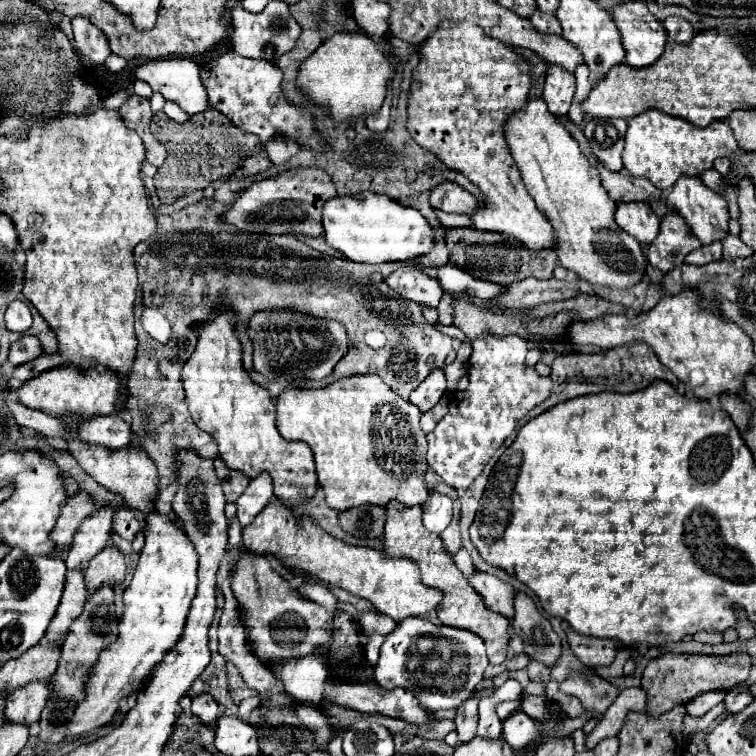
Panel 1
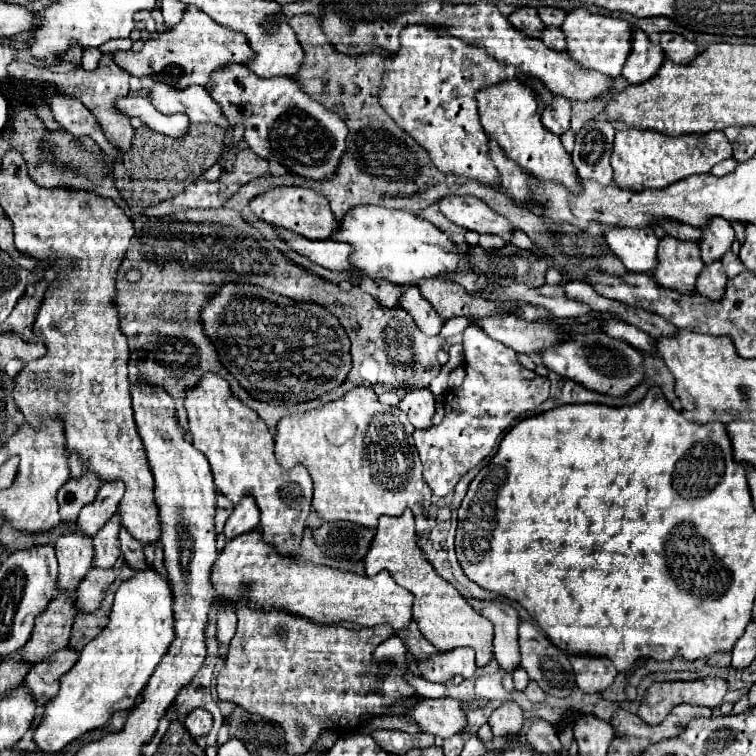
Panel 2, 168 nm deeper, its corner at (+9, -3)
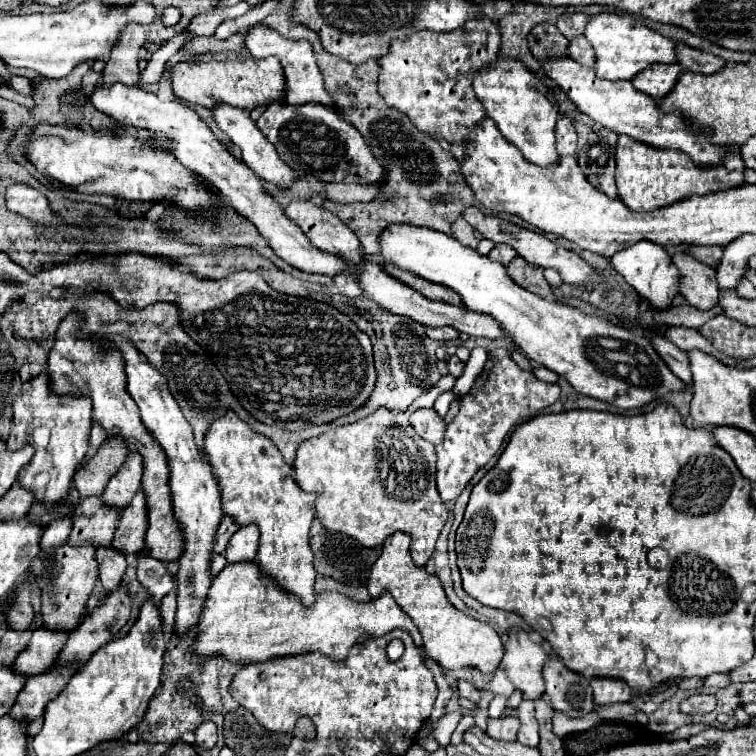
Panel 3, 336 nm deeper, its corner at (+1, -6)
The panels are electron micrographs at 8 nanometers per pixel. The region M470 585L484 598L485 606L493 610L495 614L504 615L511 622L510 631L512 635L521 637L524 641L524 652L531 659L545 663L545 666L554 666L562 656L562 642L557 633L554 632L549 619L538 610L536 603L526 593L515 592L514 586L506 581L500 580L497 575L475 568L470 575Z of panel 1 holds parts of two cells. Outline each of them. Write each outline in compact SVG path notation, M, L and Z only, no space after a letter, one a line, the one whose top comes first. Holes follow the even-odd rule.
M475 568L470 575L470 585L484 598L485 606L493 610L495 614L504 615L512 620L515 615L513 598L515 598L514 586L500 580L497 575Z
M515 592L513 609L515 615L510 620L510 631L524 641L525 655L545 663L545 666L554 666L562 656L563 645L549 619L538 610L532 597L524 592Z

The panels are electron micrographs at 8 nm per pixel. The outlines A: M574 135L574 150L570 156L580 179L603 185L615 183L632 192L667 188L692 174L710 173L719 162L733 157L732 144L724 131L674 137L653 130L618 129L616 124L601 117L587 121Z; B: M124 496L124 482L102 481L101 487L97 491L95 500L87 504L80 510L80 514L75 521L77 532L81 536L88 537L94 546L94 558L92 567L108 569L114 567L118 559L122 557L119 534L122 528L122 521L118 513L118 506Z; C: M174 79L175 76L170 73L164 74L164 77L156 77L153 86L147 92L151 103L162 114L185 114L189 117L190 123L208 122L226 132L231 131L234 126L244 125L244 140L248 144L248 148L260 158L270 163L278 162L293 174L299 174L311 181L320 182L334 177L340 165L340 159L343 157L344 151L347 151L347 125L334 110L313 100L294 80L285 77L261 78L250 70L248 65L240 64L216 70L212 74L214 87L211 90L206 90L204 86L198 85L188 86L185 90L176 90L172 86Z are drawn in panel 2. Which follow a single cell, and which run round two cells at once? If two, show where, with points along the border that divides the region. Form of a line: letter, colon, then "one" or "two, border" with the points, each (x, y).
A: two, border (618, 129), (613, 136), (609, 157), (612, 180), (614, 182)
B: two, border (117, 513), (102, 526), (90, 538)
C: two, border (210, 90), (209, 93), (218, 105), (222, 115), (233, 126)

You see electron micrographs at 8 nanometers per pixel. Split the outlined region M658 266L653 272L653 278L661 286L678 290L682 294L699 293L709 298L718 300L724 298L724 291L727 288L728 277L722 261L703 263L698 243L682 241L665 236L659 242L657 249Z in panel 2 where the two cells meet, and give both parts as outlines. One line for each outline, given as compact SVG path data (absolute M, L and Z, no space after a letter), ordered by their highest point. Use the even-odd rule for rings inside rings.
M666 235L659 242L657 259L658 266L652 274L657 283L682 294L698 293L698 275L706 266L698 243Z
M722 261L708 263L698 275L698 293L709 298L709 300L722 299L727 288L727 281L728 277Z

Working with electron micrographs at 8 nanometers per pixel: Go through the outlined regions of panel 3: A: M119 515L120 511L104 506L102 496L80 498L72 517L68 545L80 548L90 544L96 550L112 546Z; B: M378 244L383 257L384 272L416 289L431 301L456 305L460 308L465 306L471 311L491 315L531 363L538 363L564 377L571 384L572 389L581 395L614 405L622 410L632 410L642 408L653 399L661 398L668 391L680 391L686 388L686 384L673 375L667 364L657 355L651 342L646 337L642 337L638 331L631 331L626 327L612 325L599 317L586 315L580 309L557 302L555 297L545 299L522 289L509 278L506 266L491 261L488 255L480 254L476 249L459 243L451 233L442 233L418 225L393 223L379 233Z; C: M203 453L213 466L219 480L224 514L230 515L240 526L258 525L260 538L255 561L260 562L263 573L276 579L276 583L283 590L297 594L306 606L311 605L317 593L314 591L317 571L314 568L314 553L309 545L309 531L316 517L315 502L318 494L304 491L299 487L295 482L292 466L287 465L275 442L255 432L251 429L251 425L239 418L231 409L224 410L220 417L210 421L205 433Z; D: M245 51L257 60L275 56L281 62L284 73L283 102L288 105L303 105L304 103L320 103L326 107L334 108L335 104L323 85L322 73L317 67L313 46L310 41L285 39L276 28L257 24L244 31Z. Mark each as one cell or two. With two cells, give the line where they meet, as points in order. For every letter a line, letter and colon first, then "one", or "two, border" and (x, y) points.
A: one
B: two, border (384, 262), (438, 284), (445, 284), (455, 291), (464, 305)
C: one
D: one

